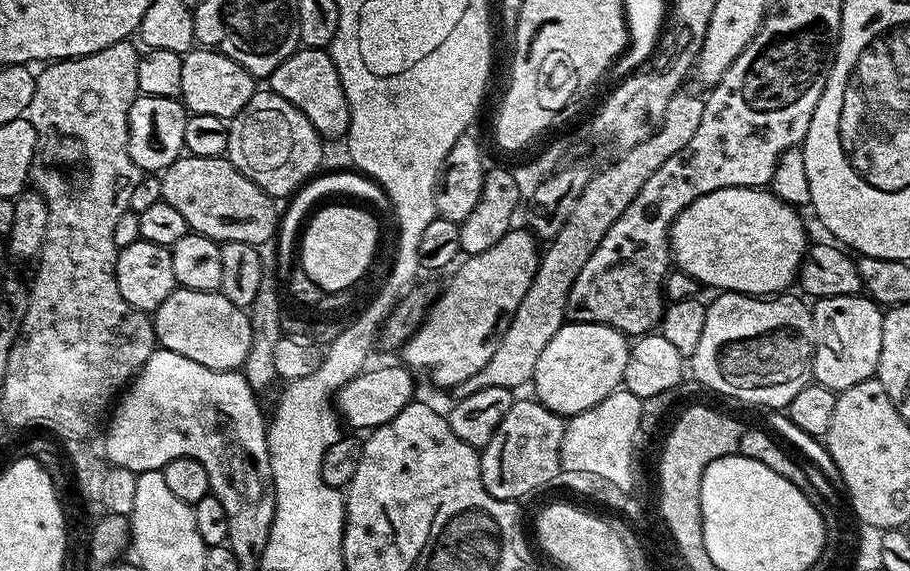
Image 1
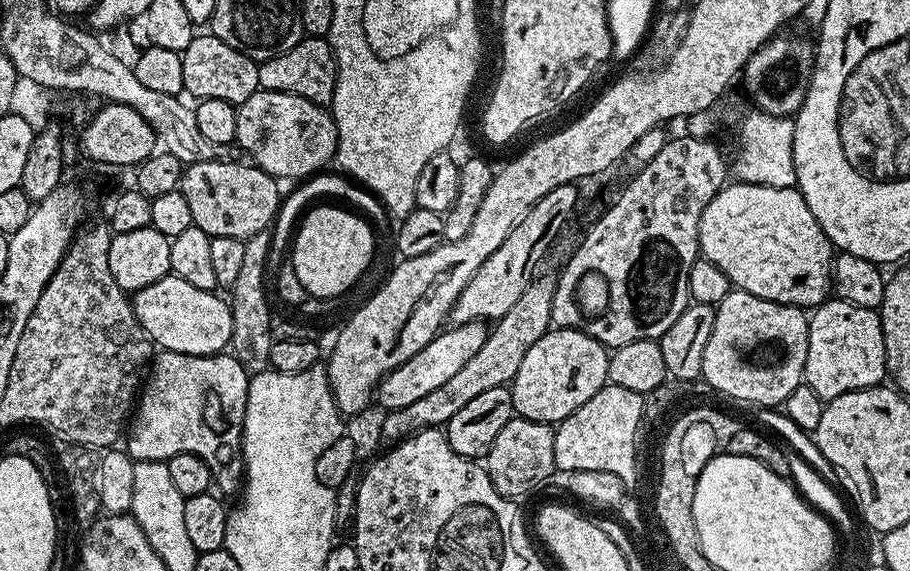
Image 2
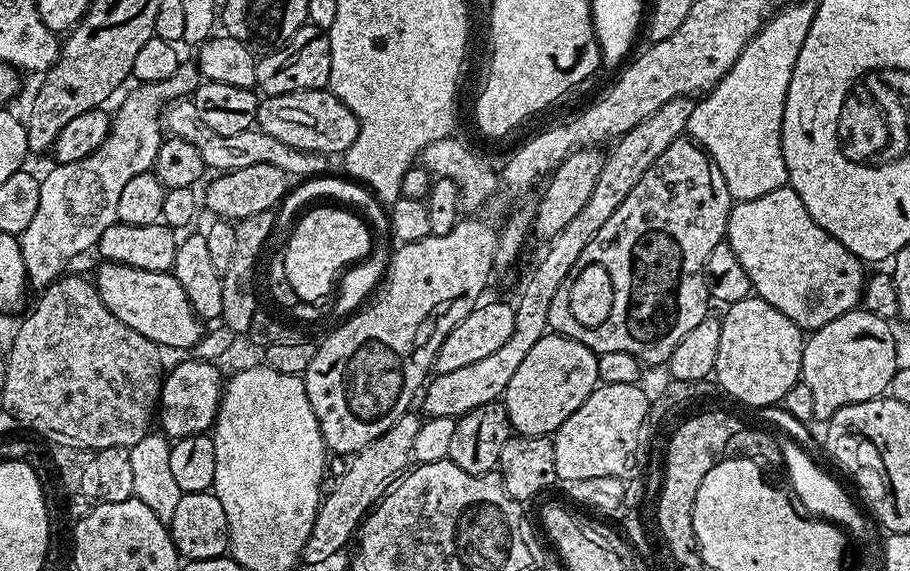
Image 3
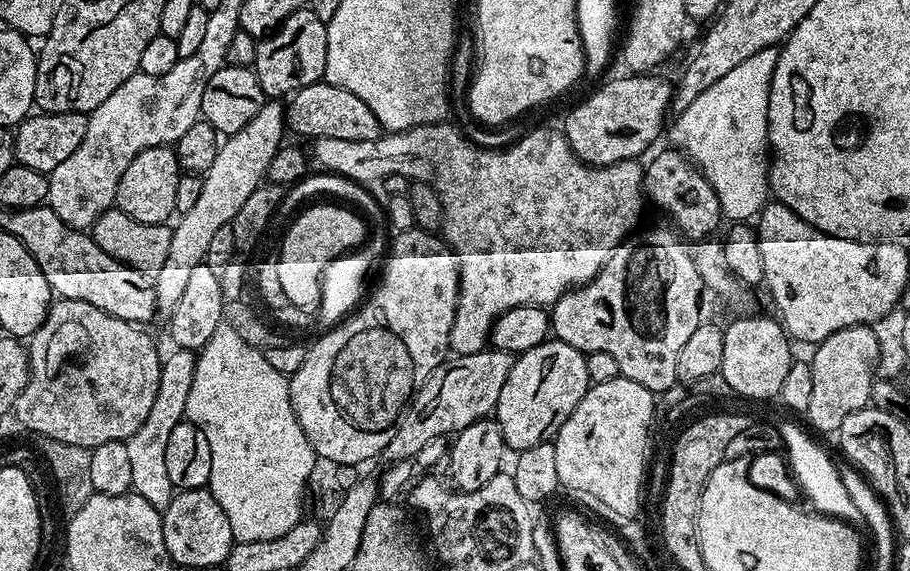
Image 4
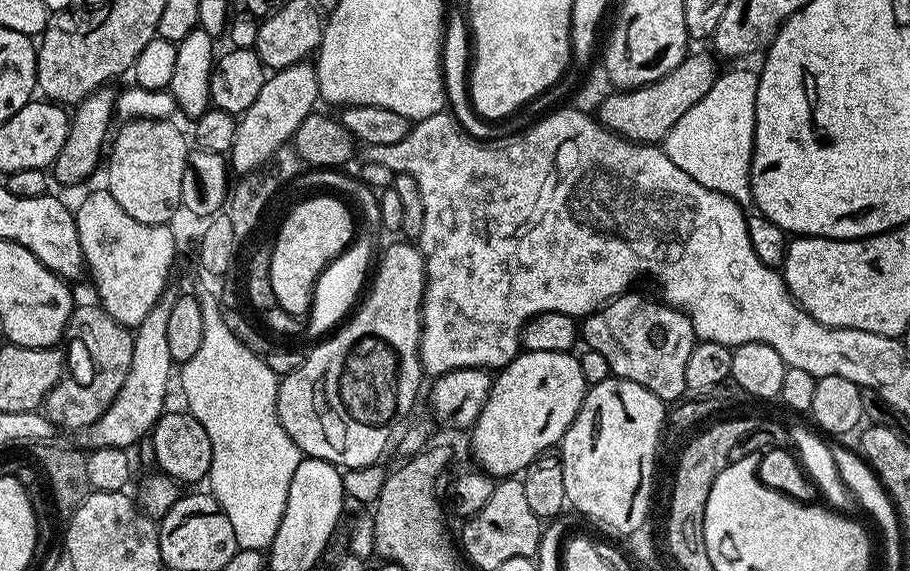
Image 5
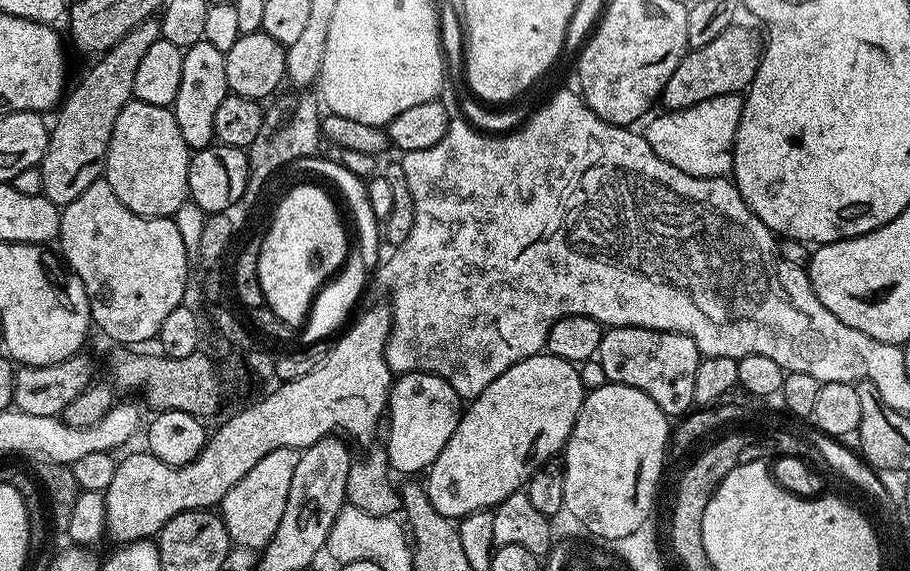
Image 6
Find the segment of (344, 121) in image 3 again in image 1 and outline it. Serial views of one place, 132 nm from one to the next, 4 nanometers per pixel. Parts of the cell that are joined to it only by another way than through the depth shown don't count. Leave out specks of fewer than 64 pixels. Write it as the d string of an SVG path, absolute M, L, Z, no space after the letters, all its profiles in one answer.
M258 90L228 124L226 159L267 196L288 198L317 175L316 167L324 156L323 146L322 137L310 126L310 118L302 110L290 106L286 98L271 90Z

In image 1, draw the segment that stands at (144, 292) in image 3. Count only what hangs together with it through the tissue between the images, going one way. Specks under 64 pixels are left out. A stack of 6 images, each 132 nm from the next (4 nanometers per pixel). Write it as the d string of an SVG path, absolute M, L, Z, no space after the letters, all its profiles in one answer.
M179 286L172 289L154 313L156 339L160 348L182 354L210 370L234 372L243 369L251 350L249 313L234 306L223 292L199 292Z

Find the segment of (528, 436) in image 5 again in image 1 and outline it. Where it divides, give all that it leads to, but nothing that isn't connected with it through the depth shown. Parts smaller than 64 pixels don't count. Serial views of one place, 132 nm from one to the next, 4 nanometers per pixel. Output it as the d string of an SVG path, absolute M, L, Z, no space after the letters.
M565 322L550 338L538 366L534 366L531 387L536 387L535 399L559 416L571 418L582 410L590 410L602 398L617 391L624 383L628 361L629 337L617 328L605 324Z

